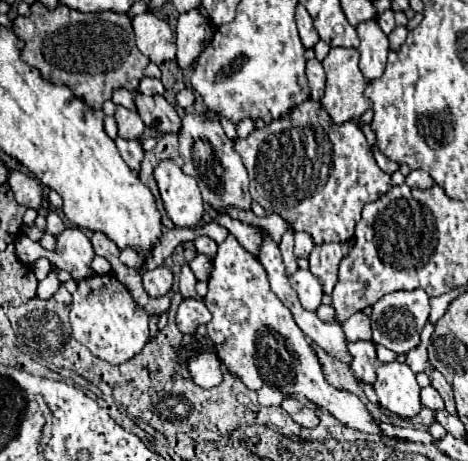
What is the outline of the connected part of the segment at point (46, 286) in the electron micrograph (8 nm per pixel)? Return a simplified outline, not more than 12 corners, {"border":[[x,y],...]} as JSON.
{"border":[[57,268],[39,282],[39,294],[49,298],[59,286]]}

